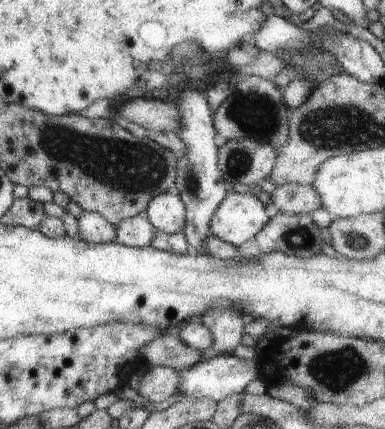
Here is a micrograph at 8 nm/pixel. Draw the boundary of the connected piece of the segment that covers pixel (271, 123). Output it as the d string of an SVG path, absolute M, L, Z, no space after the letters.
M251 75L236 83L232 94L220 104L213 120L216 133L226 141L251 139L259 144L267 144L278 152L288 143L289 127L292 110L284 101L284 90L278 88L274 80L265 80Z

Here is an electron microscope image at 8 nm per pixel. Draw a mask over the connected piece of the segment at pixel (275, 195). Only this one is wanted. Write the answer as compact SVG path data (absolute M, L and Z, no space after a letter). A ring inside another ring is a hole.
M285 183L270 194L279 212L287 214L311 213L322 207L321 197L312 185Z

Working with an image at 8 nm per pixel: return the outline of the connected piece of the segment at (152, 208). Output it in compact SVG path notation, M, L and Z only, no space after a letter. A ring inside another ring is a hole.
M176 191L158 194L145 211L159 232L175 234L184 231L187 222L187 209Z

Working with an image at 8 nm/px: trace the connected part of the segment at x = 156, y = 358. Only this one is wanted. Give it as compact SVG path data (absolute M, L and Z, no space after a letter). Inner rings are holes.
M166 334L146 345L141 354L148 367L171 367L178 371L201 363L202 351L185 344L176 334Z

